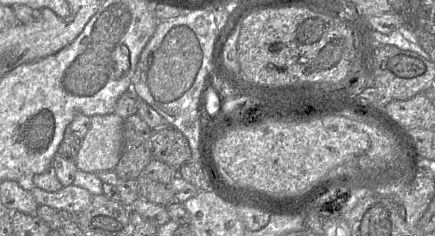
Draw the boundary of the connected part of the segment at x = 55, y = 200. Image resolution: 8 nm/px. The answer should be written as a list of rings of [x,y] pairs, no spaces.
[[[74,184],[63,186],[55,192],[48,192],[30,185],[30,191],[39,205],[65,210],[72,214],[85,210],[93,198],[88,190]]]

